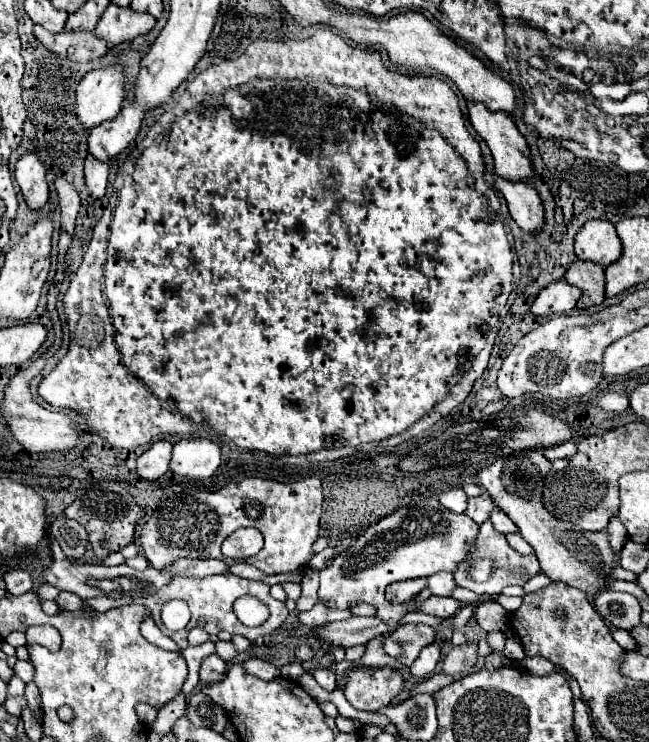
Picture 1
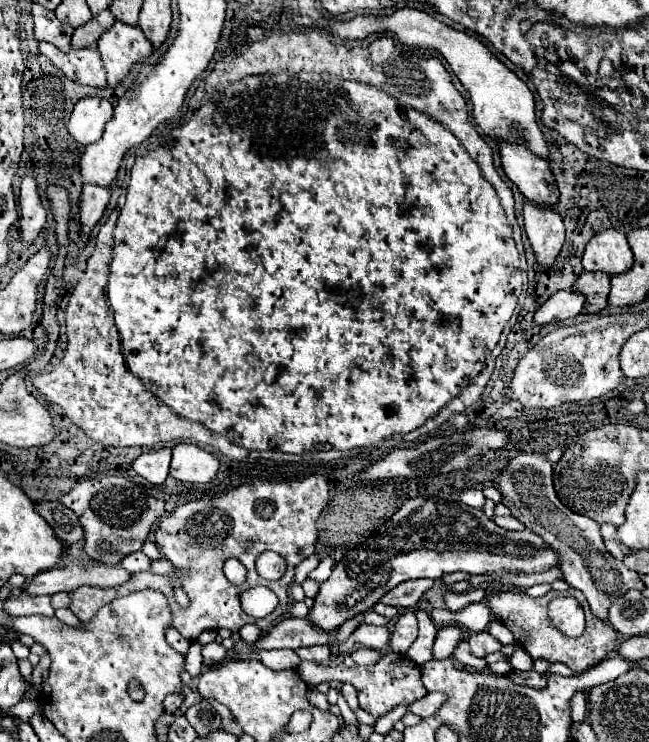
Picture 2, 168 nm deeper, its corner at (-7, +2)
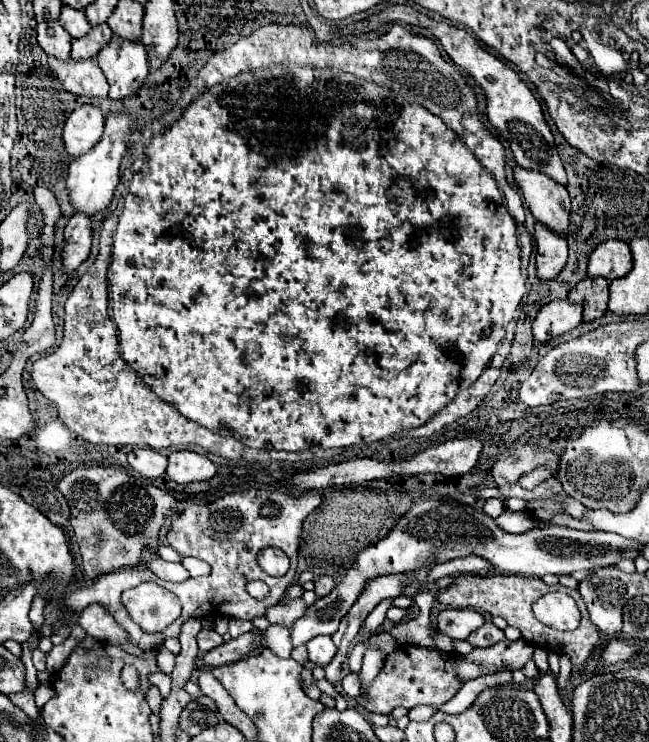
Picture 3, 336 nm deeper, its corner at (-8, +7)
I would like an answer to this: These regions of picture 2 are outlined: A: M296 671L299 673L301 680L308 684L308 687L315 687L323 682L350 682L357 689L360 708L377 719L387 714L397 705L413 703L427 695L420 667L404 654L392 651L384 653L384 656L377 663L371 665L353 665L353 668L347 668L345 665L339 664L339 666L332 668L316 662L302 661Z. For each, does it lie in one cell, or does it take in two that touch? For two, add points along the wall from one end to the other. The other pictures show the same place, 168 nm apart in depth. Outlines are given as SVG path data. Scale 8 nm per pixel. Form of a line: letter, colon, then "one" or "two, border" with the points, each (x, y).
A: one

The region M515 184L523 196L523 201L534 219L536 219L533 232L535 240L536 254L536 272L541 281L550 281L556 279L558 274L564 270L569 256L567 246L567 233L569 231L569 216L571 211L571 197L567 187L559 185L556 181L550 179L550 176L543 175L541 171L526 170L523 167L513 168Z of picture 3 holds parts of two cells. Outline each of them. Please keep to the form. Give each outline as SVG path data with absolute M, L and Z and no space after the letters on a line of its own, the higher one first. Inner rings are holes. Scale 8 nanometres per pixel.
M519 166L513 170L515 184L536 222L566 237L571 211L567 187L559 185L541 171L526 170Z
M542 223L533 225L533 239L535 240L536 272L541 281L556 279L564 270L569 256L567 238L555 231L551 231Z

